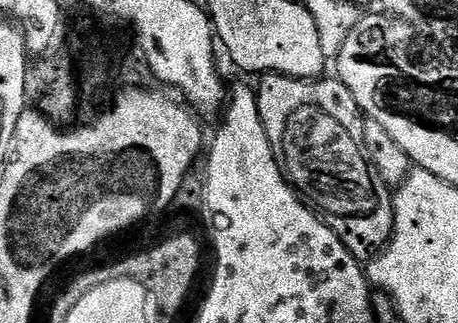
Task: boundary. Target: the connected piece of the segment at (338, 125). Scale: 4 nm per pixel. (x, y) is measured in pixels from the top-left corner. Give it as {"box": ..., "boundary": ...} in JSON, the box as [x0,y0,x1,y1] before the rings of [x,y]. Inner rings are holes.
{"box":[256,74,394,263],"boundary":[[[263,74],[257,83],[256,90],[259,95],[258,108],[266,112],[263,113],[262,123],[264,124],[264,132],[268,132],[268,140],[272,144],[272,152],[276,156],[276,164],[282,170],[282,175],[286,178],[286,183],[294,189],[295,194],[301,198],[302,203],[310,210],[314,211],[323,222],[328,224],[328,228],[332,228],[332,232],[336,232],[336,236],[340,236],[340,240],[344,244],[344,248],[348,248],[348,252],[352,252],[352,256],[359,262],[369,263],[371,258],[382,253],[386,246],[390,243],[390,237],[394,234],[394,200],[392,197],[391,187],[386,185],[386,181],[378,175],[377,170],[370,165],[370,157],[366,155],[364,148],[364,132],[367,119],[364,117],[362,110],[356,104],[356,96],[352,96],[352,92],[341,80],[334,76],[323,76],[320,78],[289,78],[283,74]],[[268,98],[274,99],[276,109],[283,109],[282,114],[269,114],[272,106]]]}

